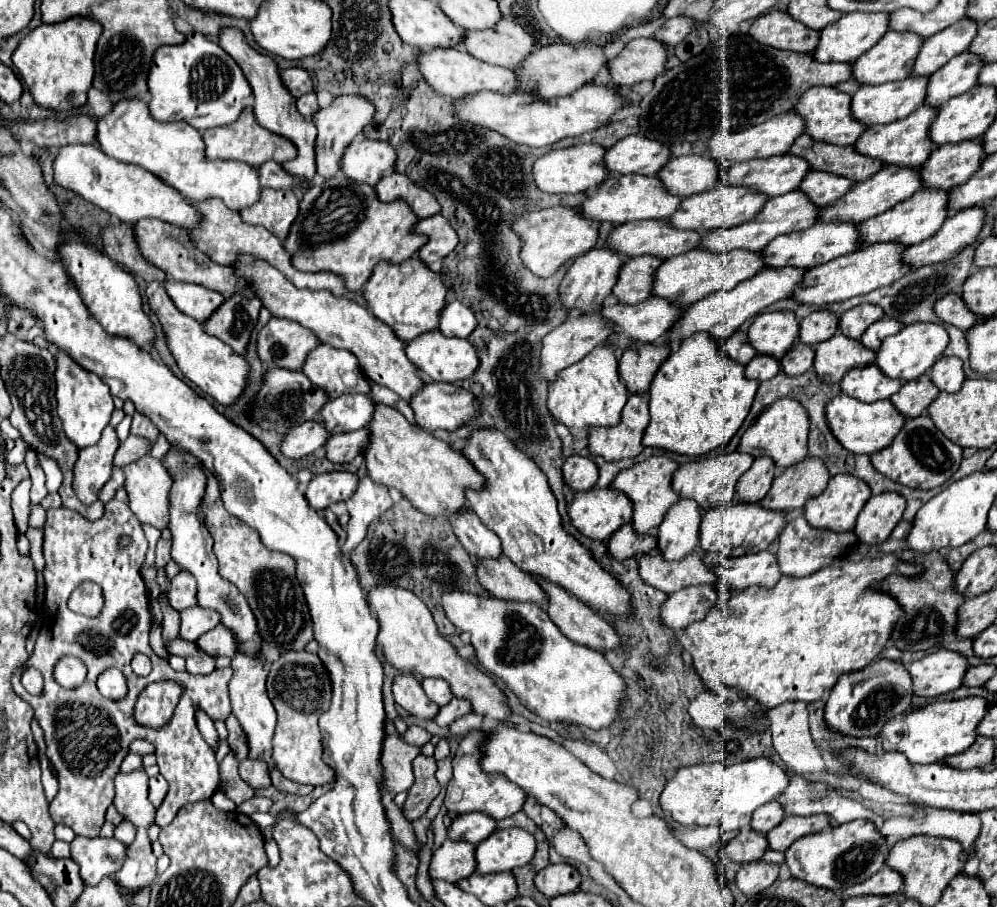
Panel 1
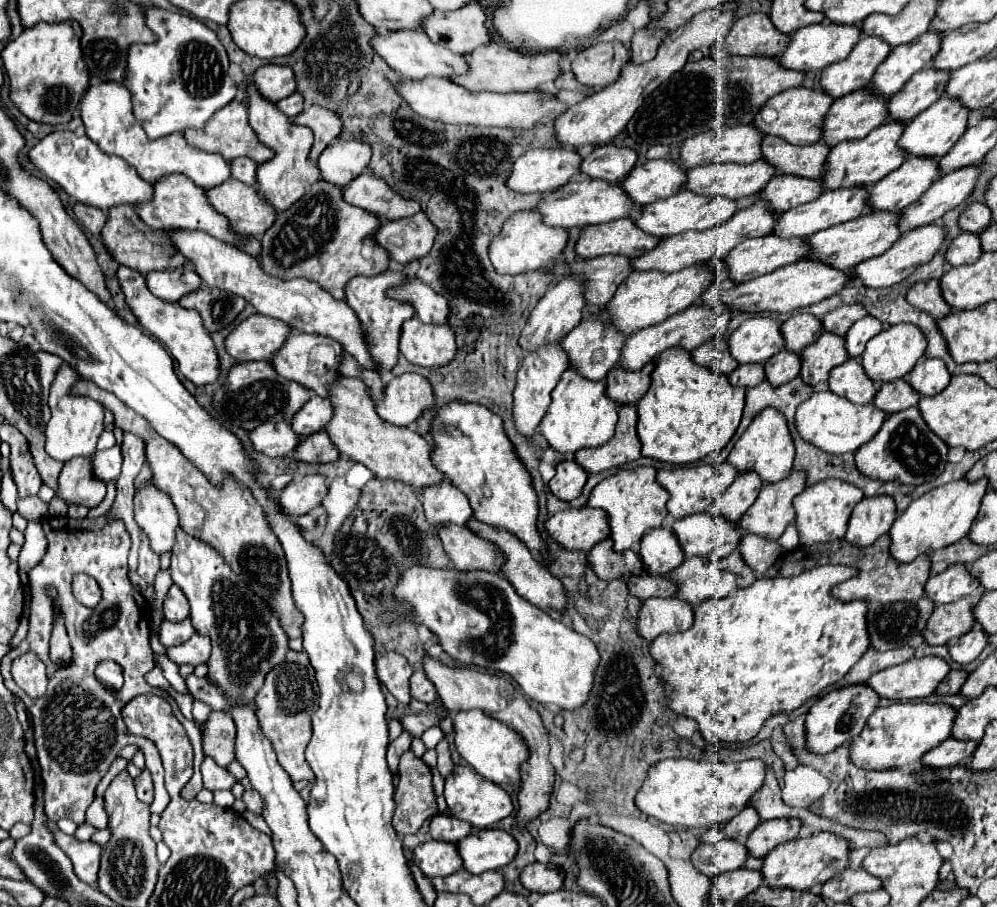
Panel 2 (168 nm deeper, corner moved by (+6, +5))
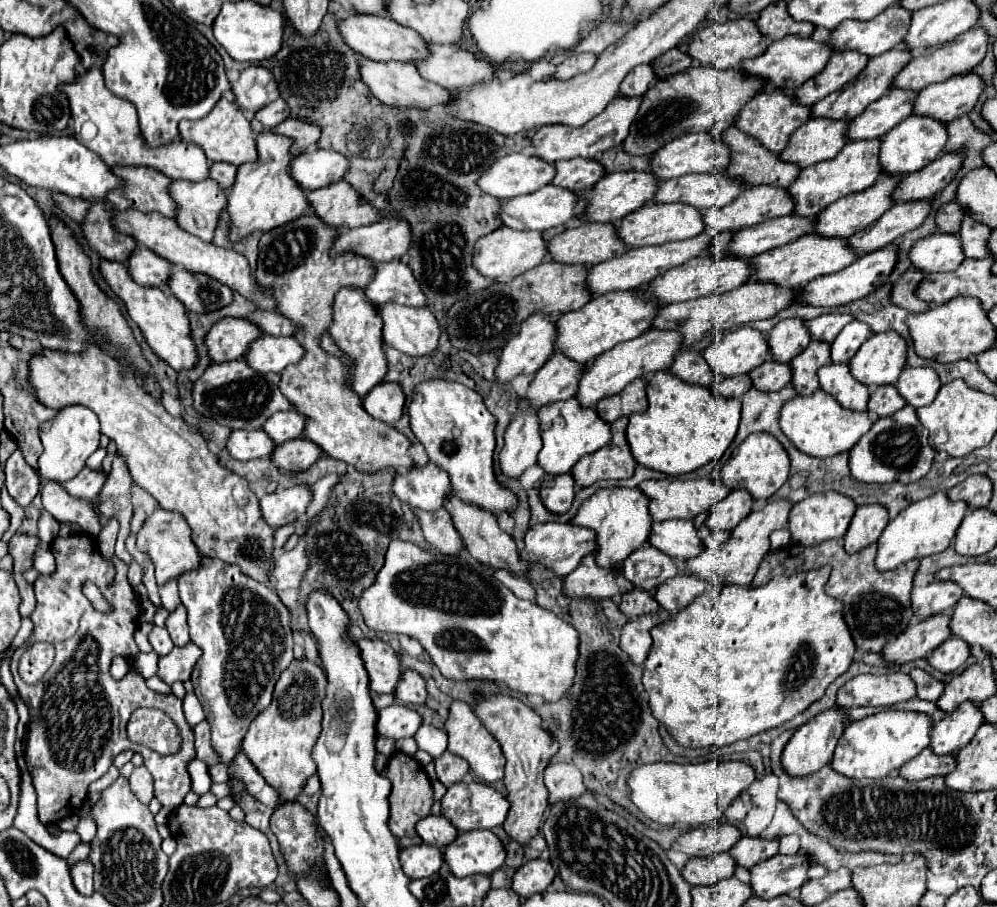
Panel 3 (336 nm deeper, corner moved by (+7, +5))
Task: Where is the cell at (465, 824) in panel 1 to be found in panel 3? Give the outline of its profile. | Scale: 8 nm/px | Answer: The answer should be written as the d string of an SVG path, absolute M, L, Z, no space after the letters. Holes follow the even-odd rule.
M428 815L424 817L422 821L416 823L416 835L426 843L426 845L432 845L432 847L446 847L450 841L454 841L454 837L458 835L458 831L452 827L452 823L438 815Z

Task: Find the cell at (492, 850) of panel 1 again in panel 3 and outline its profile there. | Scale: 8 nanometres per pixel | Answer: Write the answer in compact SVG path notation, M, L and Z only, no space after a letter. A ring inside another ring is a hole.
M474 829L460 831L458 837L442 849L442 857L456 877L490 875L504 863L506 851L492 831Z

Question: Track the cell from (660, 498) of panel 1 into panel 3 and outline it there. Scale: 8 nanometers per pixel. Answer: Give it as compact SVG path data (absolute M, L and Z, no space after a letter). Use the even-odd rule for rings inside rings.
M612 487L612 489L600 489L594 493L590 499L586 499L576 517L570 521L576 527L588 527L594 529L596 533L596 563L598 567L604 569L618 569L622 561L634 553L636 549L644 547L648 541L652 517L648 513L648 503L650 499L642 495L638 487L634 489L622 489L622 487Z

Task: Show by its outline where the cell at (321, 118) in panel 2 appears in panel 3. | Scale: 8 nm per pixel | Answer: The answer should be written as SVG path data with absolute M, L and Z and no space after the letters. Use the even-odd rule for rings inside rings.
M292 117L282 121L280 125L276 125L270 131L292 139L292 147L290 147L292 155L304 153L306 147L314 145L320 139L320 129L316 125L306 125L306 121L298 121L298 119L292 119Z

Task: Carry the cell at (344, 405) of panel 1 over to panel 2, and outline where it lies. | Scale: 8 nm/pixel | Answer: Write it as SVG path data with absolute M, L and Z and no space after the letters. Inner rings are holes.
M313 395L293 417L291 425L295 433L307 437L317 431L323 431L323 425L327 425L327 421L331 421L331 401Z

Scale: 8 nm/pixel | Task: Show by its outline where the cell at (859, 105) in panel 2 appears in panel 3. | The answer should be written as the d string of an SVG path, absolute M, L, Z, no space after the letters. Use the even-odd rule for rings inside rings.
M810 119L794 137L790 137L790 145L778 157L786 163L794 163L800 169L816 165L820 161L836 157L838 149L846 145L844 129L846 121L832 121L832 119Z

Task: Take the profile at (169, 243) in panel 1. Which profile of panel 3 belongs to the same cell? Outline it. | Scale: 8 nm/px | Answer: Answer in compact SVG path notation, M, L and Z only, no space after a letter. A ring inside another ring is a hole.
M94 201L82 221L82 233L90 249L102 259L126 263L136 249L136 241L124 233L118 233L110 223L110 211L102 201Z

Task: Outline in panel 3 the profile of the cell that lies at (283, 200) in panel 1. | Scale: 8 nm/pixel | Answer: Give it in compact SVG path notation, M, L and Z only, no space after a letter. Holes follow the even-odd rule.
M172 181L168 187L176 203L176 223L184 231L212 241L218 215L226 209L226 193L214 181Z

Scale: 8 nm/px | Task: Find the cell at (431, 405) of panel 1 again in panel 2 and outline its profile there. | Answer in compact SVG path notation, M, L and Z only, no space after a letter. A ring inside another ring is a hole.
M403 373L391 379L385 399L377 403L377 413L393 425L415 423L429 409L435 409L435 395L431 383L417 373Z

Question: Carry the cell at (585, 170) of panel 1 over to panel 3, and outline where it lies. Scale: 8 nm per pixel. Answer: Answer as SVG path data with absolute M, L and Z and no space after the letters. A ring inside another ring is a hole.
M512 153L498 159L486 173L482 173L478 187L504 201L538 191L550 183L550 177L554 177L554 165L538 157L526 157L524 153Z

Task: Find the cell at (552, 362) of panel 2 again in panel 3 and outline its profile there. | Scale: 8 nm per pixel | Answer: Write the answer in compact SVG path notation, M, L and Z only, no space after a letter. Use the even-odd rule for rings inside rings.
M530 409L516 415L506 429L506 443L498 455L500 471L510 479L520 479L522 473L536 463L536 457L542 449L538 433L538 417Z

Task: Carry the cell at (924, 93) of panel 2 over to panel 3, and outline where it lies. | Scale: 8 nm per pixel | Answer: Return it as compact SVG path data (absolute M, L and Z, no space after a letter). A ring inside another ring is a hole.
M890 89L888 93L884 93L884 97L868 105L862 115L848 123L846 139L848 141L882 139L894 125L912 115L916 95L918 95L916 91Z

